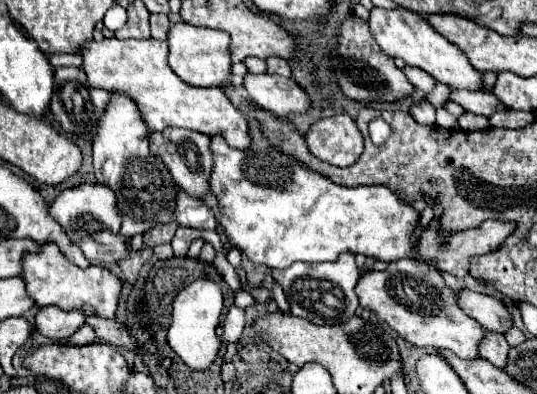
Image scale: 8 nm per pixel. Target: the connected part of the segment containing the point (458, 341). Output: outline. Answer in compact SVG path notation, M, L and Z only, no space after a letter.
M396 260L384 272L366 272L356 284L356 296L364 310L384 320L406 342L422 348L450 350L460 358L476 358L482 326L466 316L454 302L454 290L444 286L440 272L424 262Z

